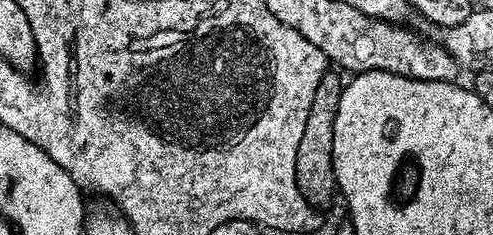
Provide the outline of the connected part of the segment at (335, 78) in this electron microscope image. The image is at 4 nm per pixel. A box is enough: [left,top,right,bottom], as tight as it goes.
[296,72,344,208]

